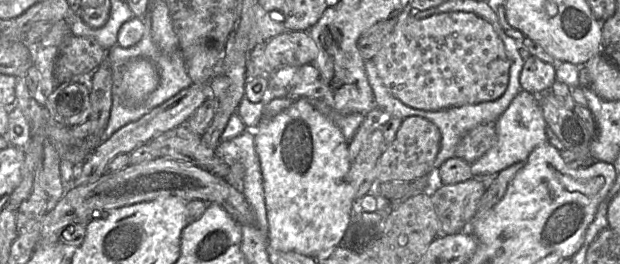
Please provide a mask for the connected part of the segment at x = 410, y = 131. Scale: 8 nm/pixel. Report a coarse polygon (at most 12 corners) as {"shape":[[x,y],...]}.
{"shape":[[404,118],[379,158],[376,182],[435,173],[441,133]]}

